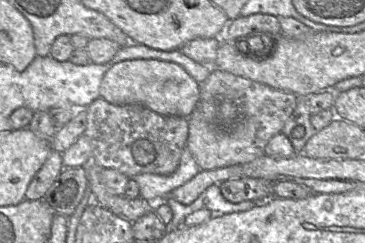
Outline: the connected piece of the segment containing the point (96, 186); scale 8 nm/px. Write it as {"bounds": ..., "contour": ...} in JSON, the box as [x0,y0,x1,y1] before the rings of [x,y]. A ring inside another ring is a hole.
{"bounds":[83,163,155,223],"contour":[[[94,163],[83,167],[87,169],[88,186],[93,193],[94,203],[132,223],[146,213],[155,210],[155,203],[148,202],[141,197],[130,199],[110,192],[101,180],[101,171],[105,168]]]}

